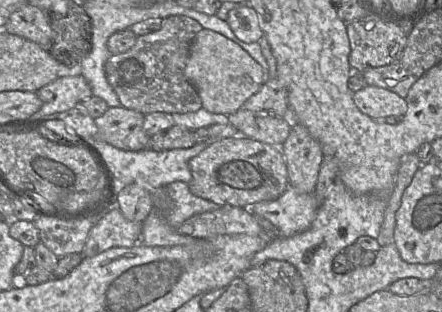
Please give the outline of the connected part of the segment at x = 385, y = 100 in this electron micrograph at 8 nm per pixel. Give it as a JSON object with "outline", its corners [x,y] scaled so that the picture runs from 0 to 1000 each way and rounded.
{"outline":[[[828,272],[796,301],[805,343],[833,375],[855,385],[878,372],[912,375],[921,359],[916,314],[853,276]]]}

